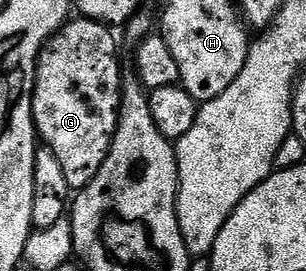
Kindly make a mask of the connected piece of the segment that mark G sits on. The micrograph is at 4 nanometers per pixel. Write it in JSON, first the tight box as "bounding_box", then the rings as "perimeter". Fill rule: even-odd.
{"bounding_box":[32,18,122,189],"perimeter":[[[87,18],[69,19],[64,27],[44,45],[40,59],[36,62],[36,88],[32,92],[32,121],[36,124],[36,135],[42,141],[43,147],[49,148],[58,158],[58,166],[62,166],[62,174],[66,176],[69,189],[87,189],[95,181],[102,162],[110,155],[112,145],[116,138],[116,121],[120,119],[120,101],[122,99],[122,80],[120,84],[120,60],[116,57],[116,40],[112,37],[113,29],[109,25],[100,23],[99,20]]]}

